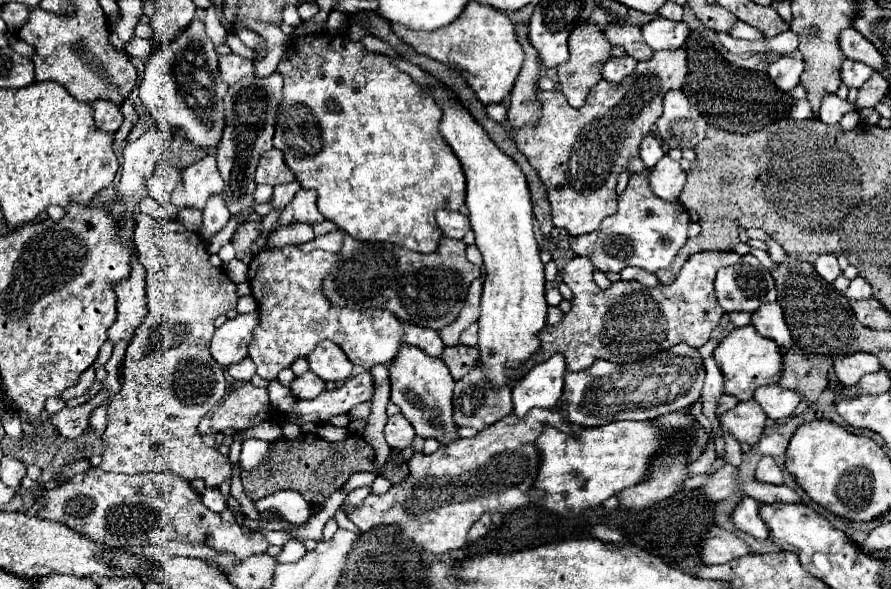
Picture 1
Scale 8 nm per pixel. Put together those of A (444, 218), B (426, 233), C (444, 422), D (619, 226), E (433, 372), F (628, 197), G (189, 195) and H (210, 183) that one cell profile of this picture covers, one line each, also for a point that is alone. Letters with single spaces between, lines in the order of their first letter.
A
B
C E
D F
G H

